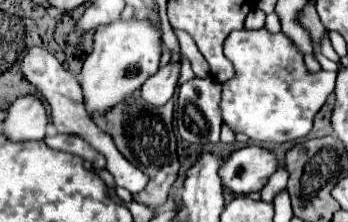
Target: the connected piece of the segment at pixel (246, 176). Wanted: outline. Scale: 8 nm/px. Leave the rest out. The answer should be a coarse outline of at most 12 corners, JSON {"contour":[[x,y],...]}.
{"contour":[[248,145],[224,159],[224,189],[260,191],[278,163],[268,149]]}

